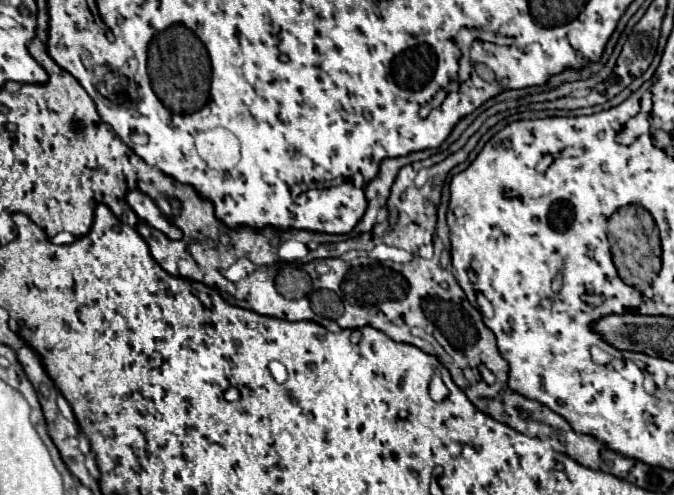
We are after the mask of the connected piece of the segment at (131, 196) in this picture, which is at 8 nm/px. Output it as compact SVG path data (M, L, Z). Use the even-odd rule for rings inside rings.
M133 190L133 192L127 194L127 202L129 202L129 206L133 208L133 212L135 212L139 218L143 218L149 226L161 230L163 234L167 234L167 236L173 238L173 240L175 240L175 238L181 238L181 230L175 228L175 226L161 214L161 210L155 206L155 202L153 202L149 196L141 194L139 190Z

